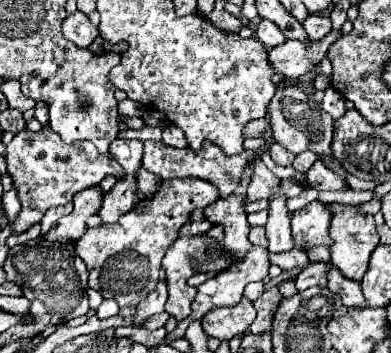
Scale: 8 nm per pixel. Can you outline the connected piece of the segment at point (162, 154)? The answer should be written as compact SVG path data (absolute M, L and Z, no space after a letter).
M145 142L143 168L159 174L163 180L183 178L183 176L195 176L195 178L209 180L211 184L215 184L215 186L221 190L221 198L225 198L225 196L229 196L229 194L237 188L239 176L241 176L243 168L251 162L251 158L255 158L255 152L243 150L243 152L237 154L237 156L227 156L221 148L217 148L217 146L211 144L211 142L203 144L203 152L199 152L199 154L191 152L191 148L177 150L177 148L171 148L171 146L163 144L163 142Z

